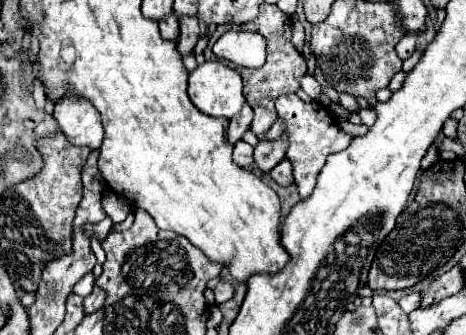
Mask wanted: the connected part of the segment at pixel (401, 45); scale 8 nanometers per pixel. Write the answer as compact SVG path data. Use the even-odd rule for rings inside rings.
M415 32L408 33L396 45L395 49L397 54L403 61L410 57L415 51L417 37L418 34Z

